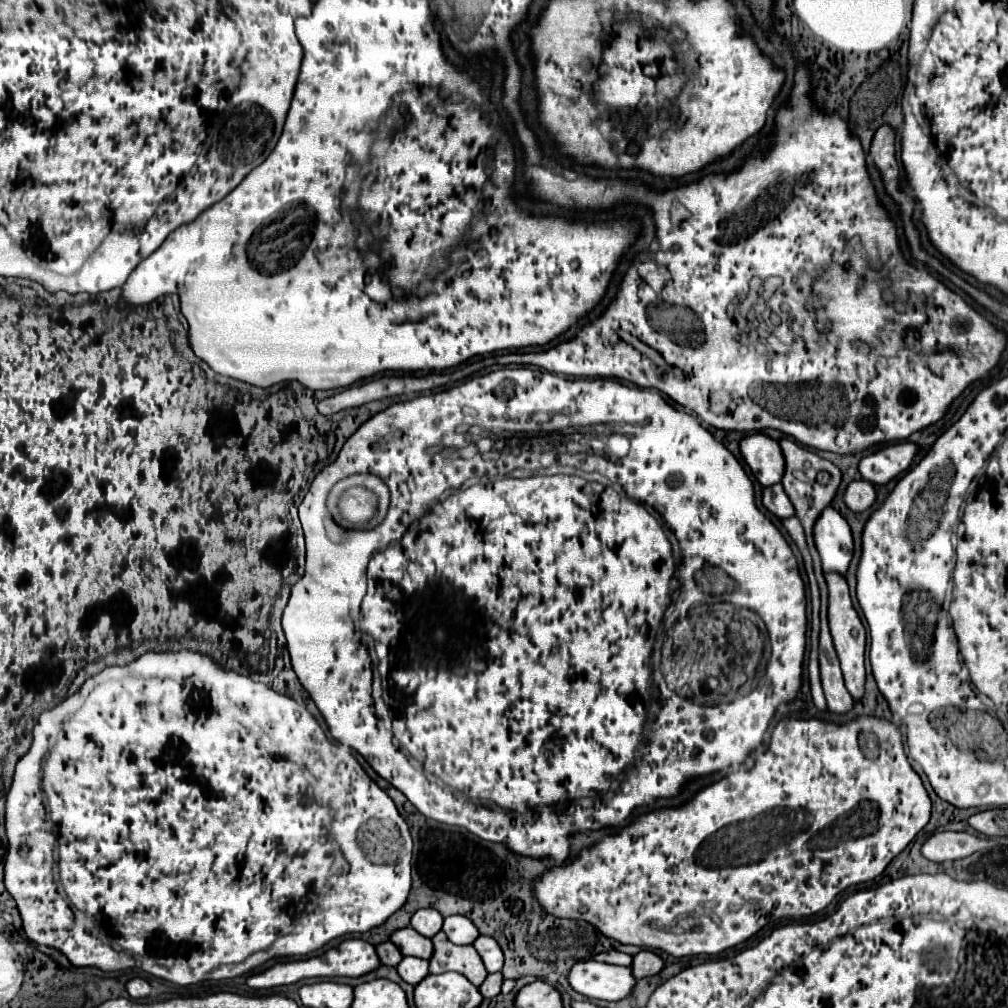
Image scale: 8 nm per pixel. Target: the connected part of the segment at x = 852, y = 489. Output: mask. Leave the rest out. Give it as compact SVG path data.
M857 480L857 482L851 482L845 490L845 504L853 510L853 512L865 512L873 506L877 494L875 494L875 488L871 482L867 480Z

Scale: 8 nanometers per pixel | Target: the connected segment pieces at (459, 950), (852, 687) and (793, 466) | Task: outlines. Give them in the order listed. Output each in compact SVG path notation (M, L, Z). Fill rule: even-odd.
M443 932L433 936L433 946L435 946L435 956L429 960L431 974L443 974L453 970L463 974L475 986L483 984L489 972L485 970L483 960L473 946L457 946L449 942L449 938Z
M833 572L825 576L827 576L827 586L829 586L829 628L831 628L831 636L835 642L839 662L841 662L845 686L849 694L857 702L861 702L865 696L865 664L863 664L865 662L865 628L853 608L847 582L839 574L833 574Z
M783 438L783 440L779 440L779 444L781 444L781 450L783 450L783 454L785 454L785 462L787 462L785 478L783 478L783 488L785 488L787 496L791 498L791 502L795 504L795 510L797 510L795 516L801 520L801 524L803 524L803 528L805 528L811 554L817 556L817 550L815 550L815 544L813 544L813 526L815 526L817 518L821 516L821 512L823 512L827 506L831 506L831 502L833 502L835 494L837 494L837 488L839 488L839 484L841 484L841 470L839 470L837 466L833 466L829 460L817 456L813 450L809 450L809 448L805 448L805 446L797 444L795 440ZM821 470L827 470L827 472L833 476L831 484L821 486L821 484L815 482L815 476L817 476L817 472L821 472Z

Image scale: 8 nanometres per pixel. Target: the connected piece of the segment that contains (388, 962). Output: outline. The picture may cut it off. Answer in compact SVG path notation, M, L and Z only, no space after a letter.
M383 942L377 946L377 954L381 964L385 966L397 966L403 960L403 954L399 952L399 948L393 942Z

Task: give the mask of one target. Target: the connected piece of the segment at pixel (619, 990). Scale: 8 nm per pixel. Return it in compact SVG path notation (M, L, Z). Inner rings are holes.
M583 960L571 968L569 984L587 998L617 1002L631 996L637 980L631 966L611 966L597 960Z

